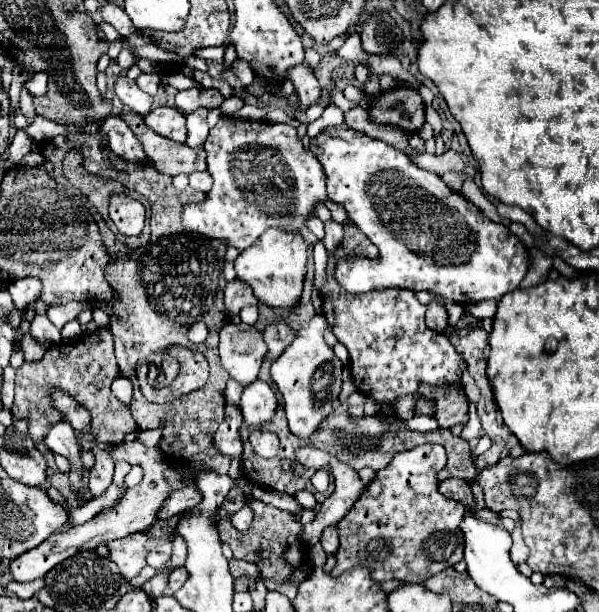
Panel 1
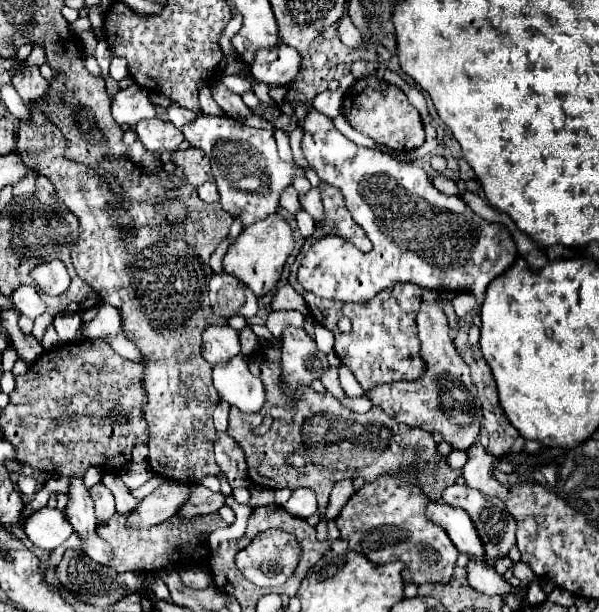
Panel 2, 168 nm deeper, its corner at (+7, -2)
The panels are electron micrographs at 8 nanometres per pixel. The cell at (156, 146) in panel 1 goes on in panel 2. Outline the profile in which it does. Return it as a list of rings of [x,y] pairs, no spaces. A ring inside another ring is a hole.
[[[189,148],[185,152],[173,152],[171,160],[183,168],[187,182],[191,186],[201,186],[203,182],[213,182],[211,180],[211,162],[207,158],[207,154],[203,154],[203,150],[199,148]]]

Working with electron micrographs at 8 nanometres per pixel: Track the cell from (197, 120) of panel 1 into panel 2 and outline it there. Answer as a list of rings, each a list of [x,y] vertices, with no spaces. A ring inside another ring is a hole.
[[[171,102],[169,106],[167,106],[167,116],[169,116],[169,122],[173,122],[177,128],[181,128],[181,126],[185,126],[185,124],[189,124],[191,120],[195,120],[197,116],[201,116],[203,112],[191,112],[191,110],[185,110],[185,108],[181,108],[181,106],[177,106],[175,102]]]

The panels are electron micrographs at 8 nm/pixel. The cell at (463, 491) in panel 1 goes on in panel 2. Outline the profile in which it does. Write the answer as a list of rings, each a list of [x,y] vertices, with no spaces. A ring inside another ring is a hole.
[[[453,484],[449,488],[443,490],[443,502],[451,504],[451,506],[459,506],[463,508],[475,528],[477,528],[477,534],[485,546],[485,554],[491,558],[491,560],[497,560],[497,558],[503,558],[509,554],[511,546],[515,544],[515,518],[511,518],[511,514],[507,512],[505,504],[499,500],[499,498],[491,498],[491,496],[485,496],[483,492],[479,490],[473,490],[473,488],[467,488],[467,486],[459,486],[459,484]]]

